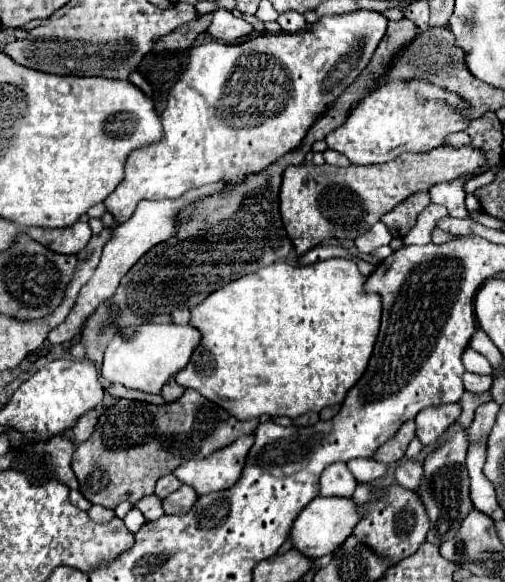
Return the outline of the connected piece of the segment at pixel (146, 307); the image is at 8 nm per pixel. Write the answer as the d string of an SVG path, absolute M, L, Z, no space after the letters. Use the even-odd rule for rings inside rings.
M410 19L390 21L388 31L380 41L370 65L356 79L354 91L344 91L336 99L336 103L332 103L332 107L328 107L328 111L324 111L316 119L316 123L312 125L312 129L307 132L296 149L280 157L274 165L266 167L264 171L250 173L240 183L226 185L220 193L196 203L190 209L190 219L184 221L178 235L158 243L140 261L136 261L136 265L120 281L118 291L88 317L88 323L82 333L82 341L86 345L86 357L100 365L104 347L108 345L108 341L118 329L128 325L142 325L150 317L166 315L178 307L194 307L196 303L202 303L212 291L220 289L222 285L242 275L254 273L260 267L266 267L274 261L286 259L294 247L290 237L286 235L280 209L278 209L278 193L280 193L280 181L284 169L288 165L304 163L306 154L311 151L312 143L316 139L324 139L332 129L340 127L350 107L356 105L358 99L370 93L374 79L386 71L392 57L400 51L400 47L412 41L416 33L418 27ZM258 221L264 221L264 227L260 227Z

